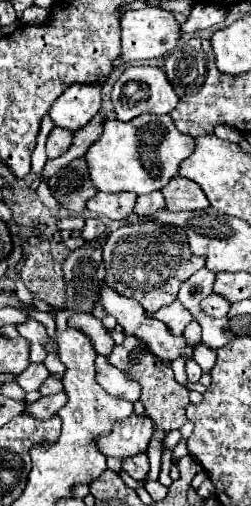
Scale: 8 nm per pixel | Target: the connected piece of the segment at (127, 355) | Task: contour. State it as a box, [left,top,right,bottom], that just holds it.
[106,336,188,430]

